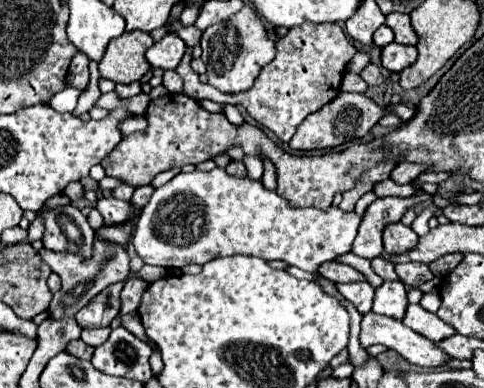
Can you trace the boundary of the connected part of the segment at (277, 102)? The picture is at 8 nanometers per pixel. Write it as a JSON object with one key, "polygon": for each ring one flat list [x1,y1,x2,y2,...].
{"polygon":[[302,23,292,27,278,43,276,43,276,57,268,63,260,77,254,81,254,87,246,93,238,95,224,95,216,87,200,83,196,73,190,67,192,61,192,47,184,53,182,61,174,69,184,79,184,93,196,101,210,99,216,103,232,103,242,105,254,121,268,127,280,141,288,143,296,131,296,127,314,111,322,109,330,103,338,91,340,81,346,71,346,63,356,55,356,47,346,37,344,29,336,23]]}

